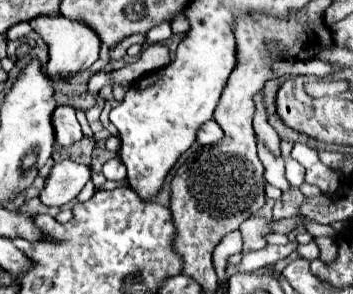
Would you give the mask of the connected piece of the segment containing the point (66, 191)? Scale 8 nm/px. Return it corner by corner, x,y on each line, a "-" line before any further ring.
59,160
51,168
41,192
39,200
45,206
57,206
63,208
65,204
73,202
81,188
89,182
91,168
77,164
73,160

